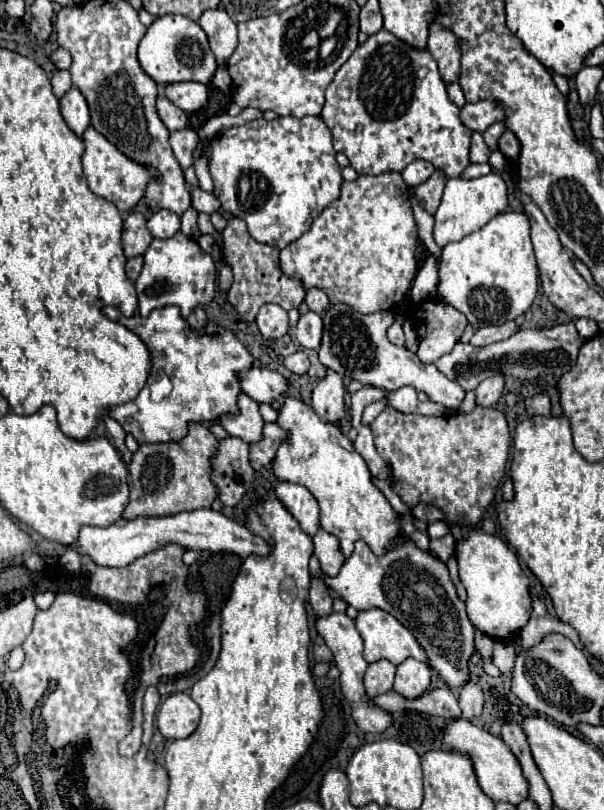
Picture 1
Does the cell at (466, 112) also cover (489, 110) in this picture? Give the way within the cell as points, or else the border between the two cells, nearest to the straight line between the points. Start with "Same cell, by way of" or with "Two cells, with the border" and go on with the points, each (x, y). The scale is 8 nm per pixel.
Same cell, by way of (486, 107)

